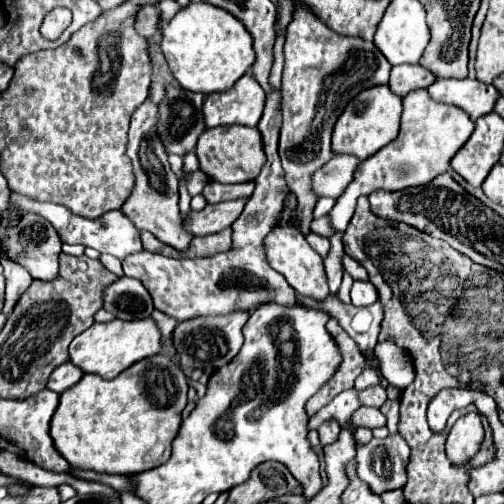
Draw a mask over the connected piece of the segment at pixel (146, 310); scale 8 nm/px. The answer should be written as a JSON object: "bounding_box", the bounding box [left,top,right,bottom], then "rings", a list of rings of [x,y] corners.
{"bounding_box":[104,277,154,319],"rings":[[[120,277],[106,289],[104,309],[114,313],[118,319],[144,319],[154,311],[154,303],[138,279]]]}

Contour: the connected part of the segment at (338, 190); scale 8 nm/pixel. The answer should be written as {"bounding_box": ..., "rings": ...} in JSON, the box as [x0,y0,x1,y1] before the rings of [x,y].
{"bounding_box":[312,155,358,199],"rings":[[[334,155],[330,163],[326,163],[322,169],[318,169],[312,177],[314,191],[324,197],[338,199],[348,183],[352,181],[354,169],[358,167],[358,159],[354,155]]]}

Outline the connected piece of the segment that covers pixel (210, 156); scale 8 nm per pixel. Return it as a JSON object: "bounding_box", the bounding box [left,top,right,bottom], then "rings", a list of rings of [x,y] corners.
{"bounding_box":[196,125,266,183],"rings":[[[230,125],[230,127],[212,127],[206,129],[196,147],[200,159],[200,169],[218,183],[246,183],[254,181],[266,163],[266,153],[262,147],[262,135],[256,127]]]}

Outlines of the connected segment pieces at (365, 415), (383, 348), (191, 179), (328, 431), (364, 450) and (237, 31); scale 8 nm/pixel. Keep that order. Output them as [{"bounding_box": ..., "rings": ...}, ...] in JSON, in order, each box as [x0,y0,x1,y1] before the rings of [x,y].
[{"bounding_box":[356,407,386,429],"rings":[[[360,407],[356,411],[356,429],[358,427],[374,427],[374,425],[386,425],[384,415],[380,413],[380,409],[374,407]]]},{"bounding_box":[374,339,414,389],"rings":[[[392,339],[378,341],[374,347],[374,353],[390,385],[402,389],[414,381],[414,365],[412,365],[410,355],[404,349],[400,349]]]},{"bounding_box":[186,171,206,195],"rings":[[[196,171],[196,173],[188,175],[186,185],[190,187],[190,195],[198,195],[202,191],[202,187],[206,185],[206,175],[202,171]]]},{"bounding_box":[318,421,340,445],"rings":[[[326,421],[318,427],[318,433],[320,433],[320,441],[322,445],[328,445],[328,443],[334,443],[340,435],[340,425],[336,421]]]},{"bounding_box":[356,433,410,493],"rings":[[[396,433],[386,439],[374,439],[356,447],[356,473],[370,487],[372,493],[402,489],[406,485],[406,463],[410,447]]]},{"bounding_box":[162,3,256,95],"rings":[[[190,3],[162,29],[162,53],[172,75],[188,91],[210,95],[230,89],[256,61],[252,35],[240,19],[212,3]]]}]

